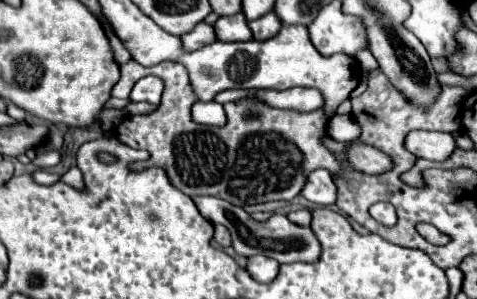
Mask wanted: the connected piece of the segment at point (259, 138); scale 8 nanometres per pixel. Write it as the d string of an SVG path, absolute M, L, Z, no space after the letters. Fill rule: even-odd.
M130 60L120 65L120 72L120 80L111 91L112 97L128 98L135 82L148 75L163 78L165 90L163 90L163 102L153 114L125 116L119 122L119 126L115 128L117 140L121 140L123 144L131 148L147 150L151 154L149 158L151 166L163 168L171 184L183 194L189 194L191 198L193 196L217 196L235 206L247 206L247 204L259 204L259 202L271 202L271 200L293 200L301 192L305 178L309 176L309 172L313 172L313 168L329 168L331 174L341 170L341 164L335 160L335 156L321 144L321 136L325 136L325 124L327 124L323 110L299 114L299 112L271 108L263 100L241 98L241 100L223 104L225 114L227 114L227 124L223 128L201 126L191 120L191 106L198 101L198 98L191 88L188 72L184 66L176 62L165 61L163 64L148 68ZM249 110L257 112L259 116L255 120L245 120L245 114Z

